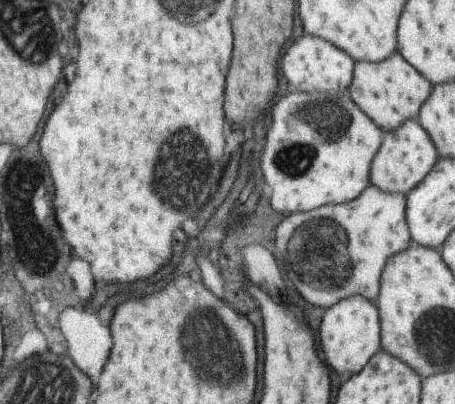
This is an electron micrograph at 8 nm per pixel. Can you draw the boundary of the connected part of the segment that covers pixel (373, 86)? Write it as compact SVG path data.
M398 52L388 56L383 62L358 60L354 64L351 86L348 87L352 102L375 120L380 130L392 132L408 120L417 120L420 108L428 101L433 85L420 76L420 72Z

